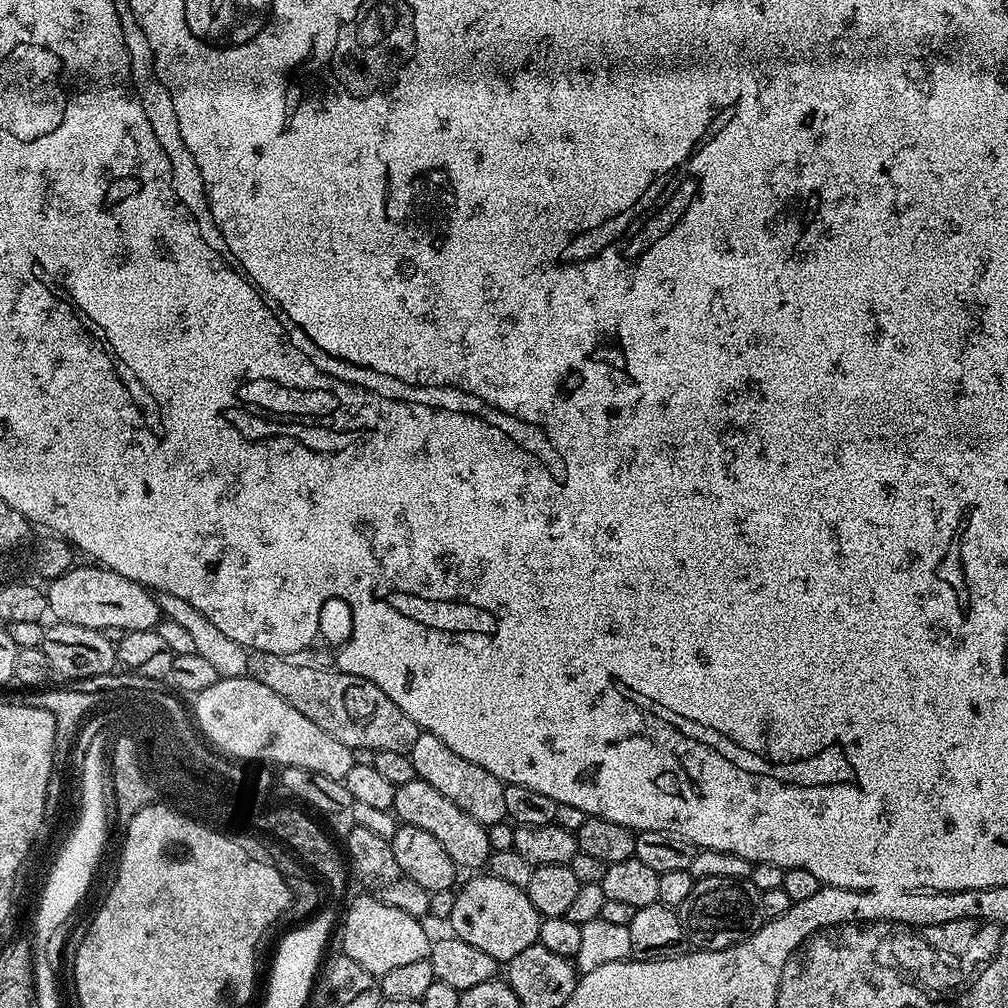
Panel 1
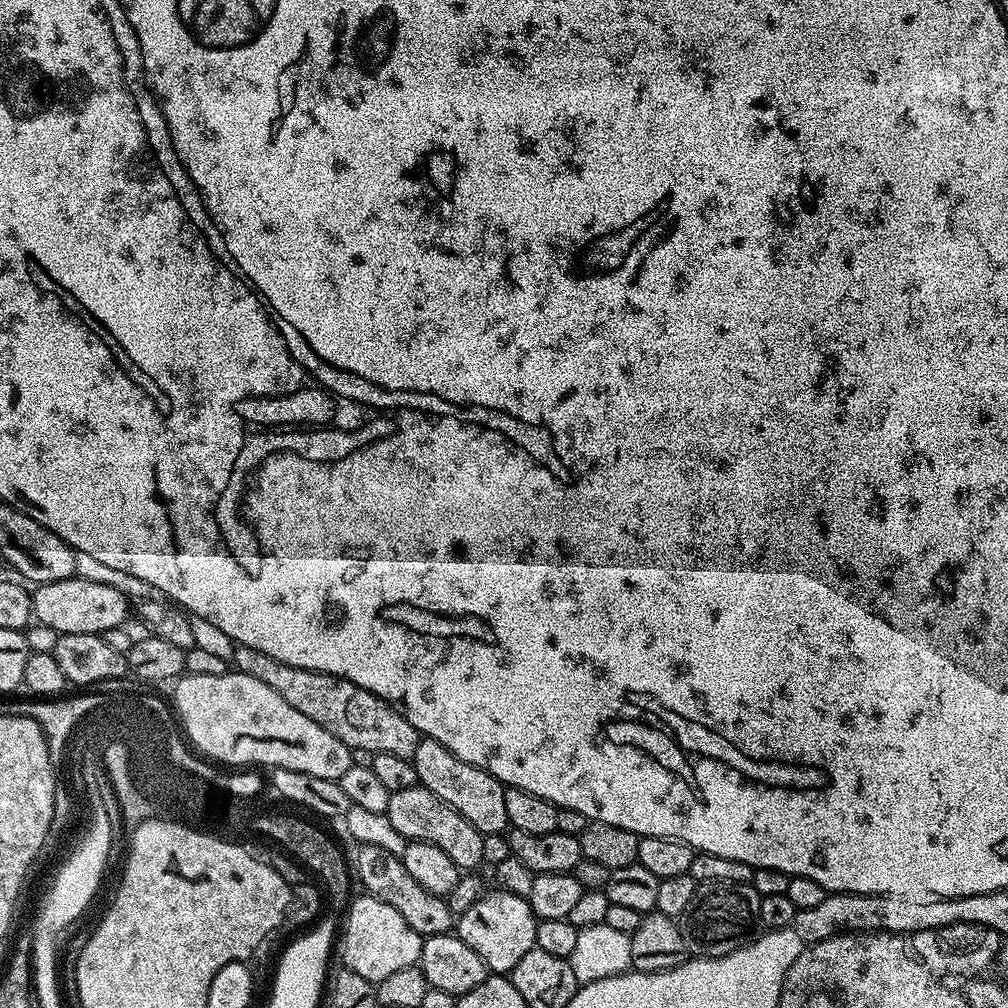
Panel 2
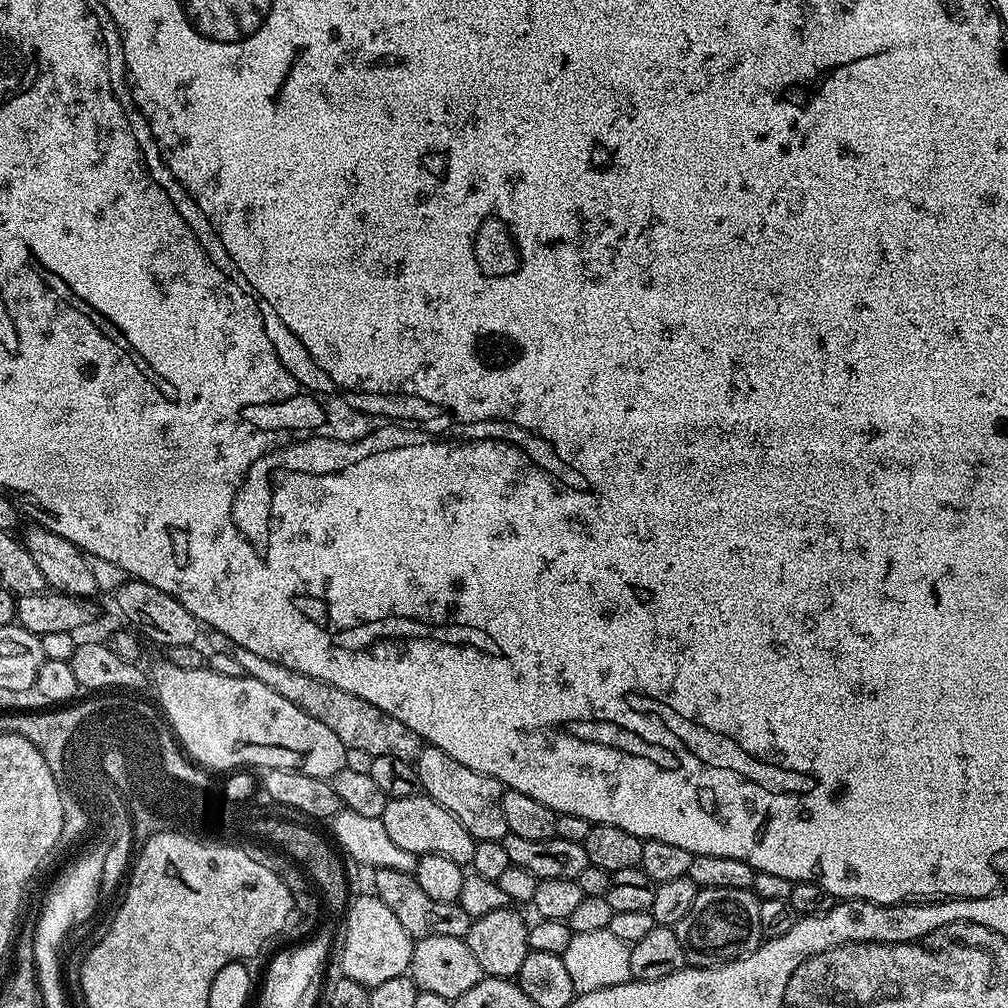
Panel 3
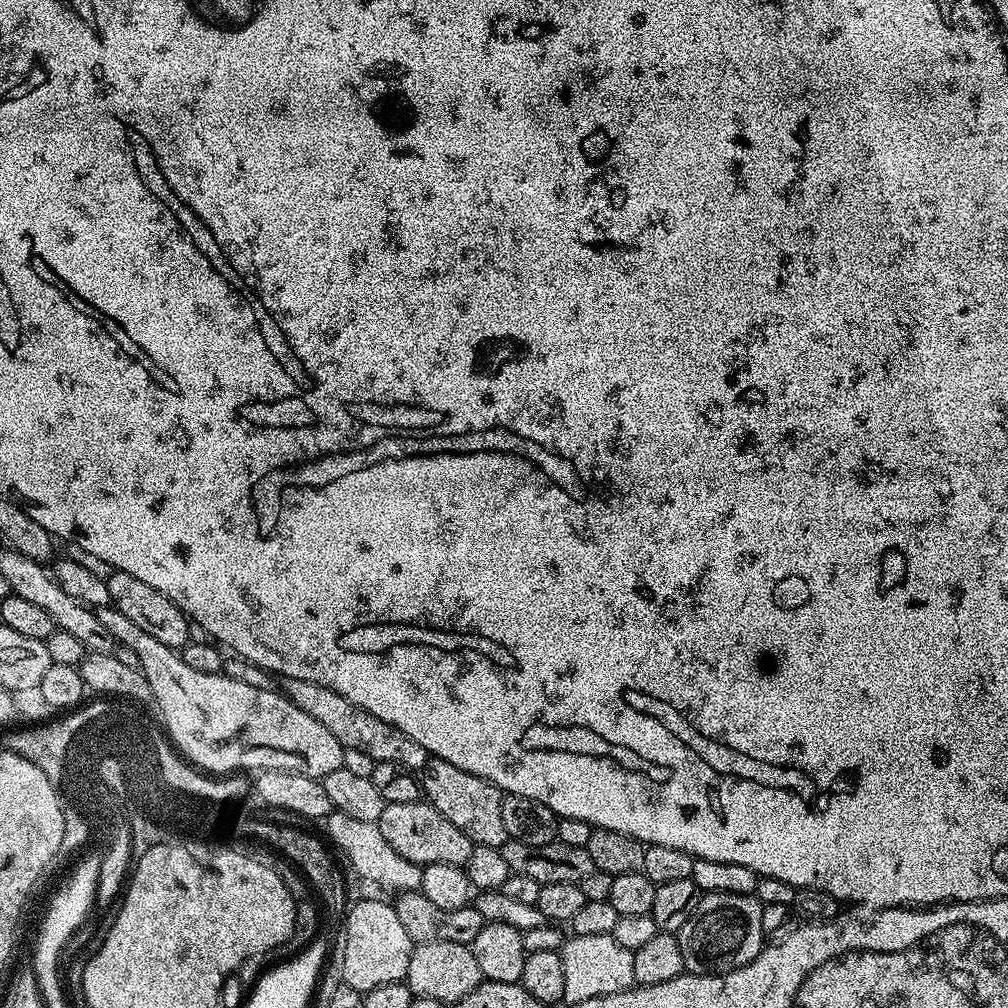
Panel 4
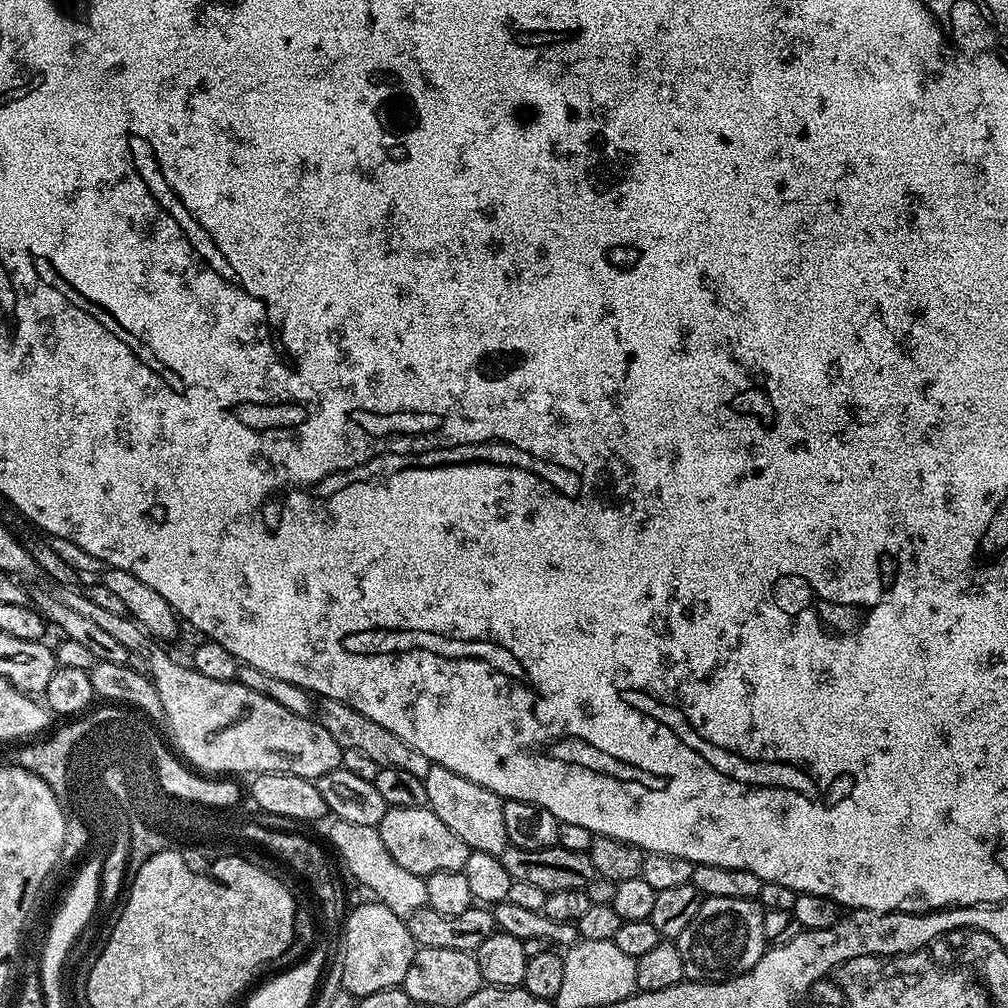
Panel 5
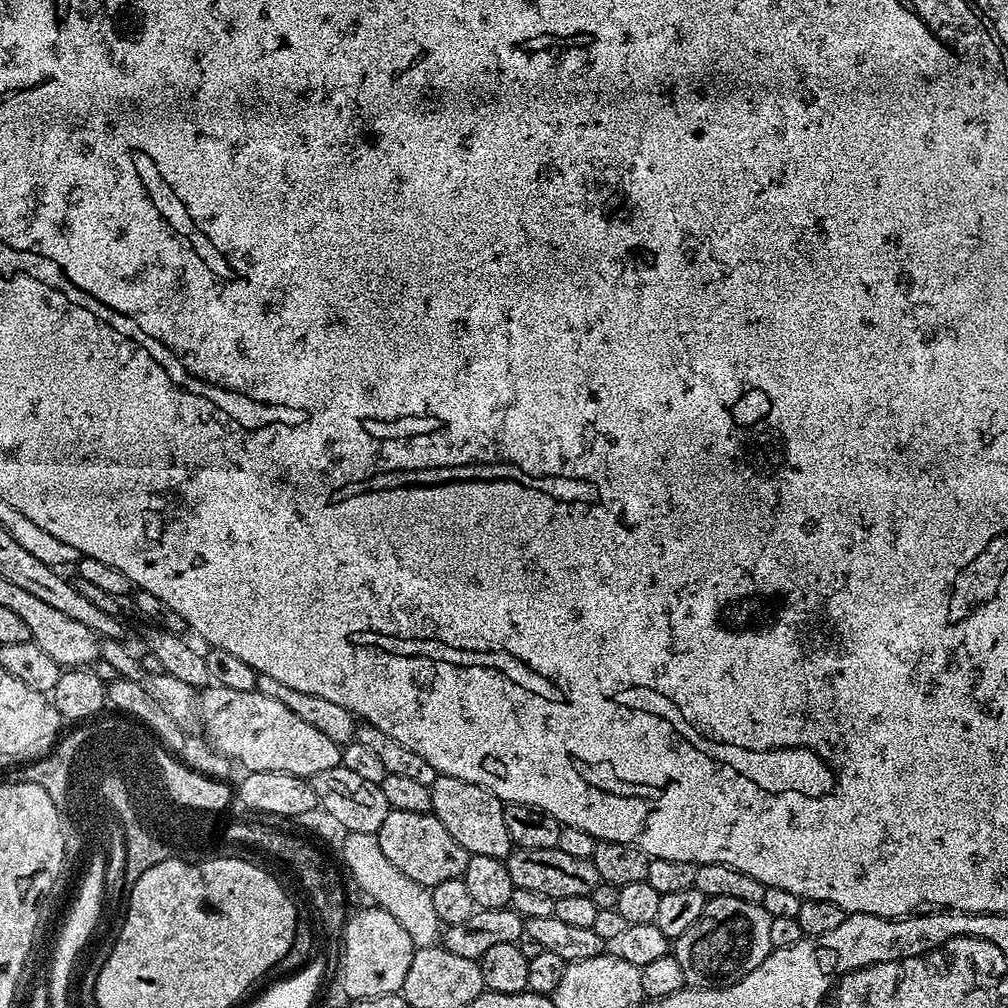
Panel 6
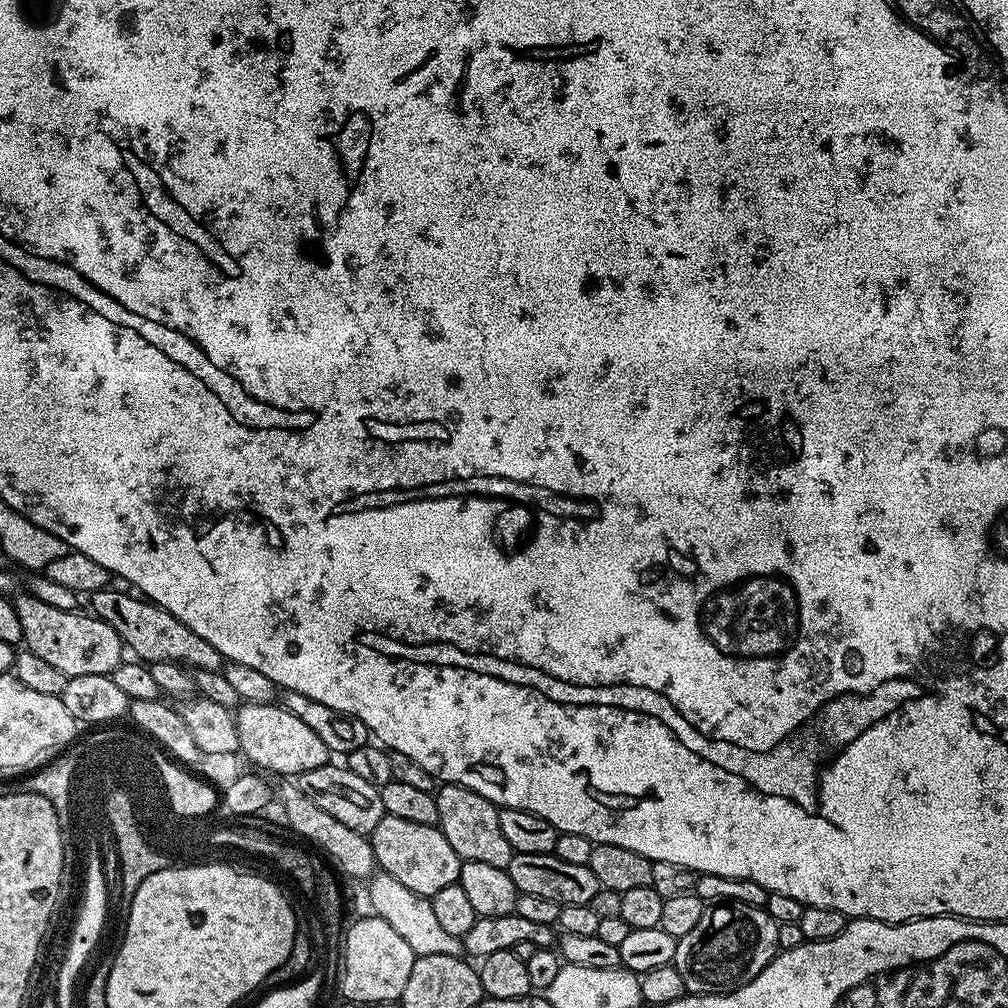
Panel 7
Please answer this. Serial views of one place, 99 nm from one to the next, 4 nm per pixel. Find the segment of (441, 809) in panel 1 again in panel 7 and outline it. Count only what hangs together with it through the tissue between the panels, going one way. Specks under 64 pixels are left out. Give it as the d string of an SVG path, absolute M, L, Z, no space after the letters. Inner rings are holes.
M385 814L382 822L374 826L370 839L379 871L398 878L398 882L414 890L414 894L430 898L438 894L438 890L460 879L461 858L454 854L454 846L446 842L446 834L442 834L438 826L422 826L407 818L394 818Z

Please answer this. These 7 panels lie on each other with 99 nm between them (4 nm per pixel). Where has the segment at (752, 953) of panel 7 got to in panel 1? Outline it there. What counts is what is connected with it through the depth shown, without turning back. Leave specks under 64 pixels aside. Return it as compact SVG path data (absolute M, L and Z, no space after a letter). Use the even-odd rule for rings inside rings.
M702 878L679 906L680 921L687 943L693 949L709 952L722 950L750 938L764 925L766 919L760 901L760 892L751 879Z

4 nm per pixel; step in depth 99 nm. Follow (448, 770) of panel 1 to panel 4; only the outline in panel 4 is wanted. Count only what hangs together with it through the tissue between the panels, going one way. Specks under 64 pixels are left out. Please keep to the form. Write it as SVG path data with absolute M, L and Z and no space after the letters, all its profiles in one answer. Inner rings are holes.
M433 756L419 769L418 779L423 799L438 810L449 822L454 822L466 838L470 838L473 844L482 846L494 846L501 848L509 840L506 834L506 826L502 823L502 802L505 793L501 792L495 784L489 780L478 778L466 770L458 770L446 762L446 758Z

